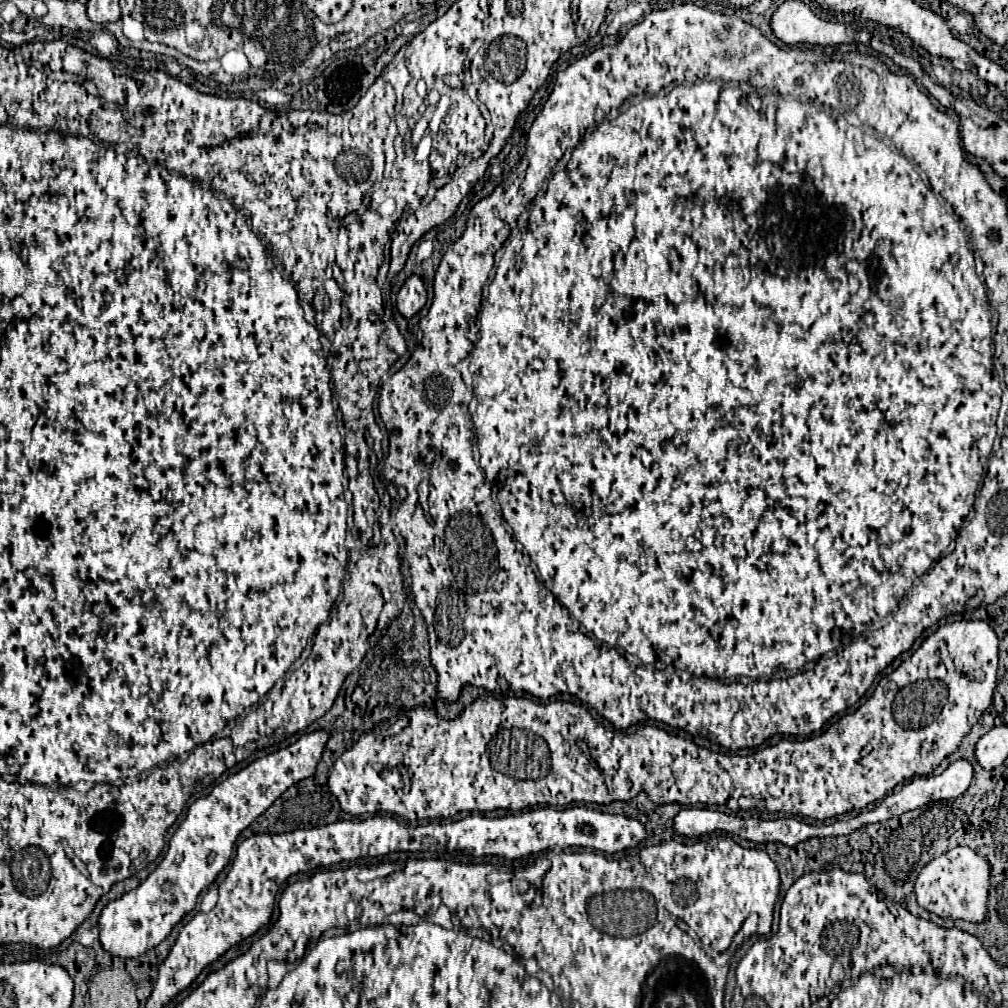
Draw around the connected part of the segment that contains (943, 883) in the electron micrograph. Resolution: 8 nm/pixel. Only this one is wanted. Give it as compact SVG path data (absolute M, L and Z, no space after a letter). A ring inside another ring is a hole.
M956 846L922 868L916 880L916 898L922 908L938 916L952 916L952 918L962 918L970 922L982 922L988 916L986 912L988 880L990 880L988 862L968 846Z

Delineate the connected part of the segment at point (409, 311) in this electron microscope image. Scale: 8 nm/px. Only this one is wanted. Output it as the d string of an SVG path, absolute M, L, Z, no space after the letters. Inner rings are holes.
M414 274L402 284L397 295L396 306L404 318L412 318L416 312L424 308L424 304L426 304L426 288L420 276Z

